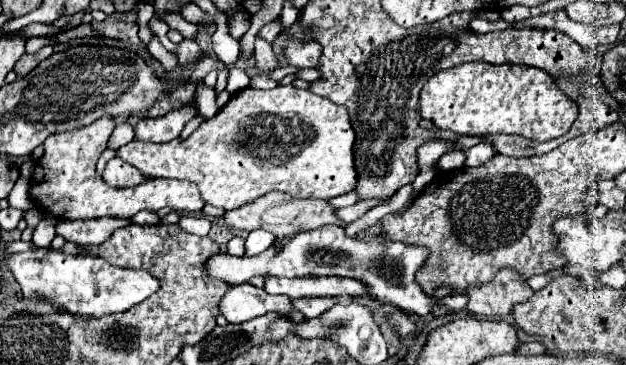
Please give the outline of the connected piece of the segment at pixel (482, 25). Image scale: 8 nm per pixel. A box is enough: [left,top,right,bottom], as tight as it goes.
[470,18,512,32]

